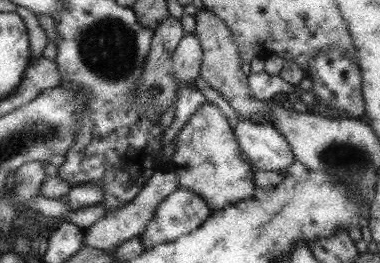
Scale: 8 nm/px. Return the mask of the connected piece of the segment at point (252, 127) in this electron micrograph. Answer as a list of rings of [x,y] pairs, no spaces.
[[[239,118],[234,134],[244,155],[255,170],[263,169],[284,174],[295,160],[287,139],[269,122]]]

